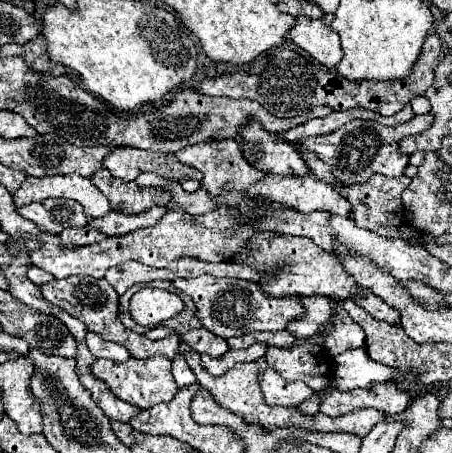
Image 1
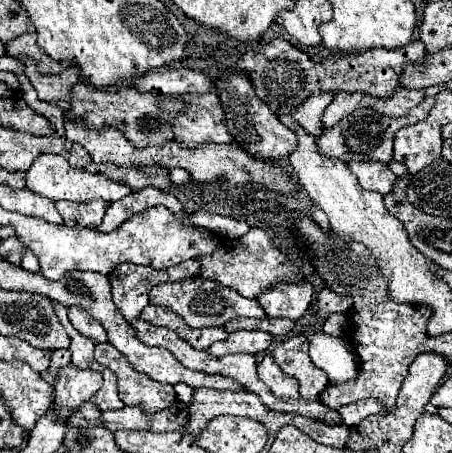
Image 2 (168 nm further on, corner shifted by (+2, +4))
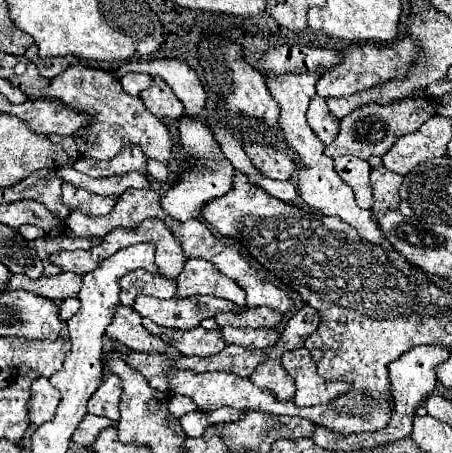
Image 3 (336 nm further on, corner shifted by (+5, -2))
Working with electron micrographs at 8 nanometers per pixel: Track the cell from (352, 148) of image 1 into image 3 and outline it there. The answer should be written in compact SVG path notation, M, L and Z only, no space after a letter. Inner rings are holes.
M407 98L393 102L389 106L361 106L353 110L349 116L345 116L339 124L337 138L325 148L325 154L329 158L339 158L345 154L357 156L361 160L369 160L371 156L385 156L389 148L409 132L415 132L421 128L423 122L427 122L435 114L435 104L431 104L431 98Z

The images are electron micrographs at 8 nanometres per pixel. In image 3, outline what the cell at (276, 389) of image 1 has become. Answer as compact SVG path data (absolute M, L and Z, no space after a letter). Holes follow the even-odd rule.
M267 360L261 366L257 366L251 374L251 382L257 388L273 392L277 400L291 400L295 396L293 378L281 368L279 360Z

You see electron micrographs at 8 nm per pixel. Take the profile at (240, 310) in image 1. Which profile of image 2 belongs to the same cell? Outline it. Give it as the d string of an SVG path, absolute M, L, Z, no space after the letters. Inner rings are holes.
M188 278L184 282L166 282L160 286L154 286L150 292L150 304L154 306L164 306L184 318L184 322L190 328L208 328L208 326L224 326L228 320L246 316L246 318L264 318L266 312L256 300L244 298L238 292L212 282L212 280L202 280L202 278Z

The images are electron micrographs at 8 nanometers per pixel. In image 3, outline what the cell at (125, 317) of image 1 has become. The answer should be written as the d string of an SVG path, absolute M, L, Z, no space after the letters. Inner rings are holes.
M143 318L143 326L163 338L167 344L175 346L183 356L213 356L215 352L221 352L225 348L223 334L219 328L205 330L205 328L193 328L193 330L173 330L173 328L161 328L153 320Z

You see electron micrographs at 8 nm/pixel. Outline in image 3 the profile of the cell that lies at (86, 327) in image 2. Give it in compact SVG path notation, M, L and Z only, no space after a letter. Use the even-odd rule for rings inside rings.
M65 298L61 304L59 304L59 318L63 322L67 322L79 308L79 300L77 298Z

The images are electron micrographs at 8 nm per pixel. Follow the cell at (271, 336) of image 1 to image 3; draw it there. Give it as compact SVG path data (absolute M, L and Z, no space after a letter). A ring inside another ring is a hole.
M247 308L245 312L223 312L215 316L217 326L233 326L233 328L271 328L275 330L281 324L283 316L277 312L269 312L269 308Z

